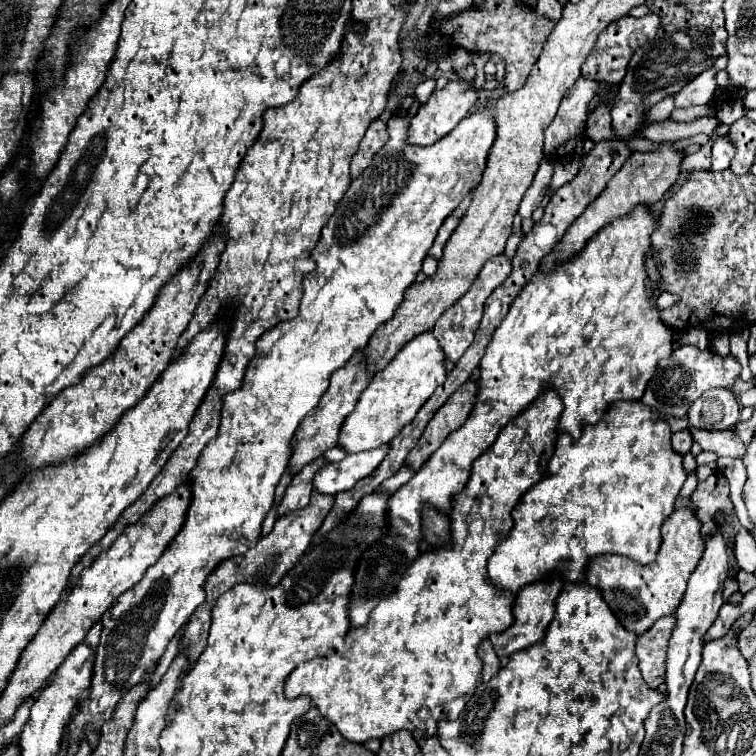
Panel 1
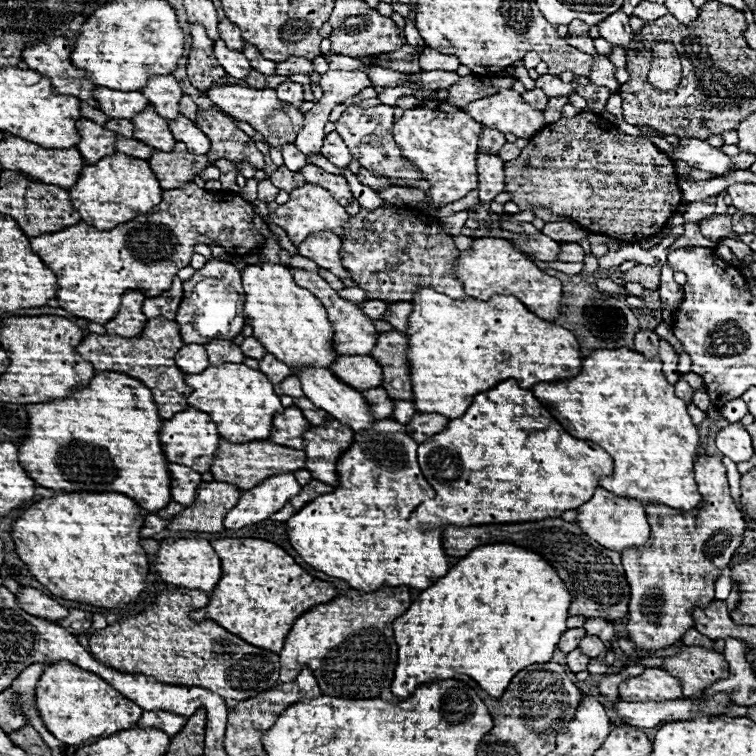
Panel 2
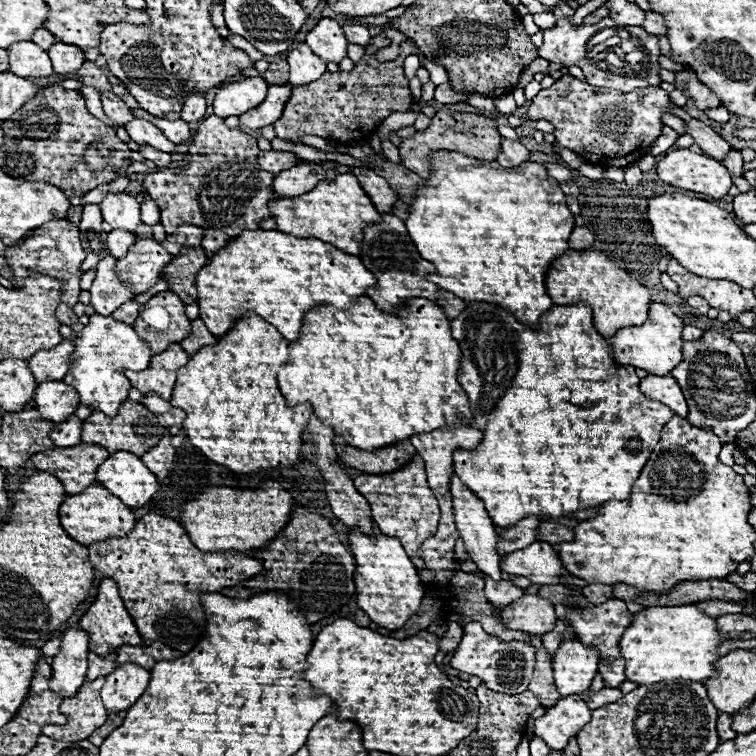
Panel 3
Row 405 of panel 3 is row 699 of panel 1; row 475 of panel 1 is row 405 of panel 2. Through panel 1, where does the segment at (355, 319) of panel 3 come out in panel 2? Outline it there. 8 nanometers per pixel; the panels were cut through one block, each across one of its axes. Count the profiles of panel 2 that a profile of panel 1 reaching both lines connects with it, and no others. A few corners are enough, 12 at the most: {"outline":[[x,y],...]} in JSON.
{"outline":[[513,378],[418,446],[454,526],[558,518],[612,476]]}

